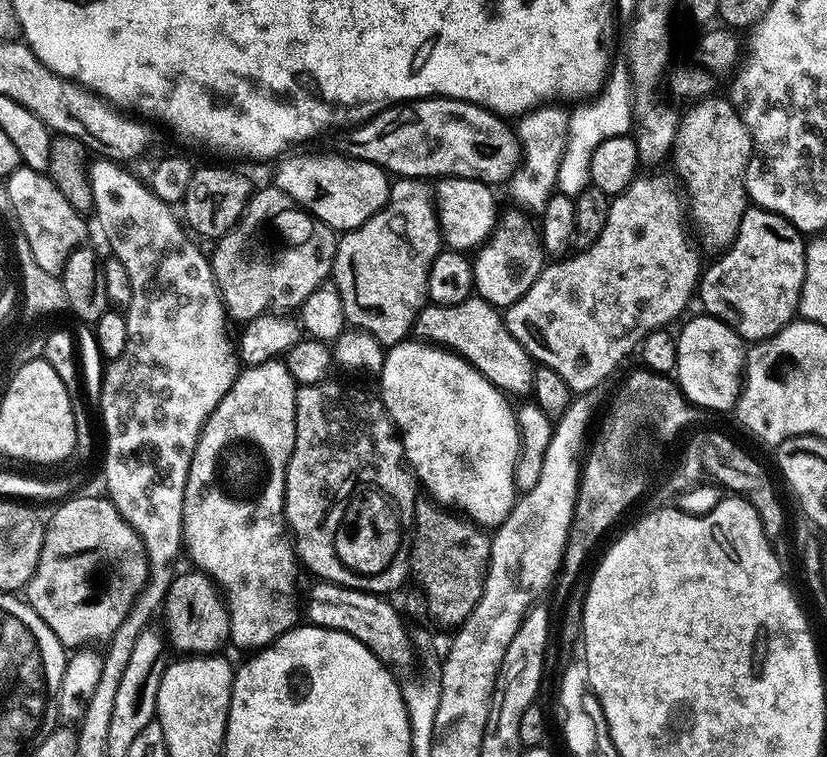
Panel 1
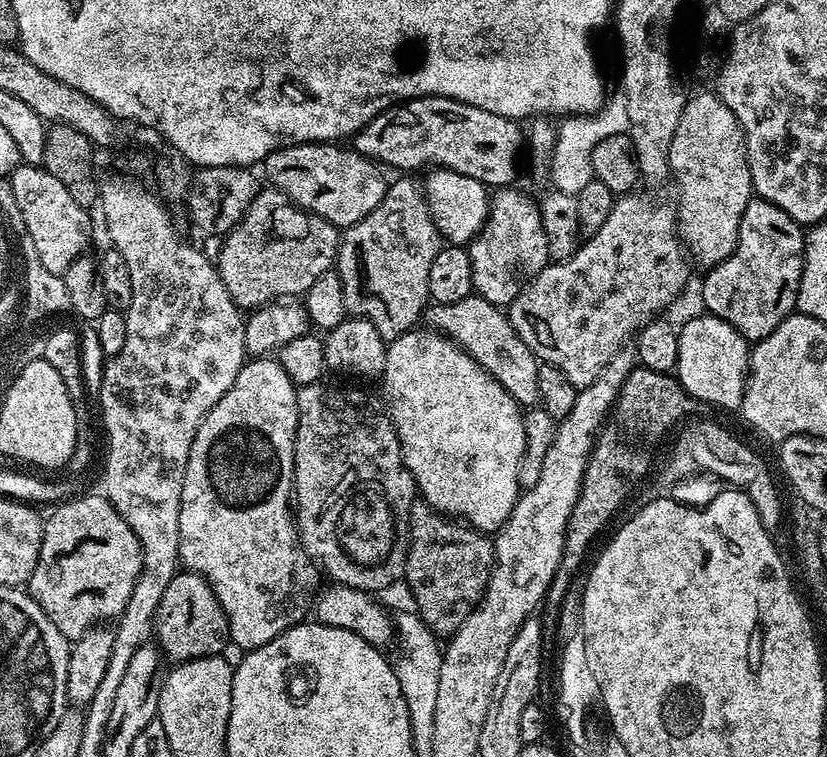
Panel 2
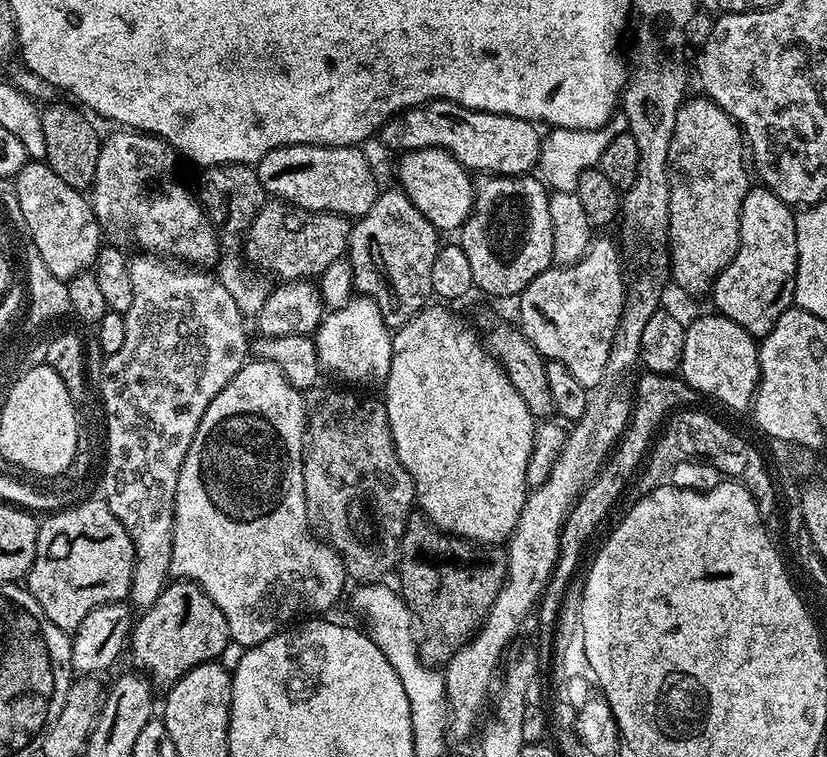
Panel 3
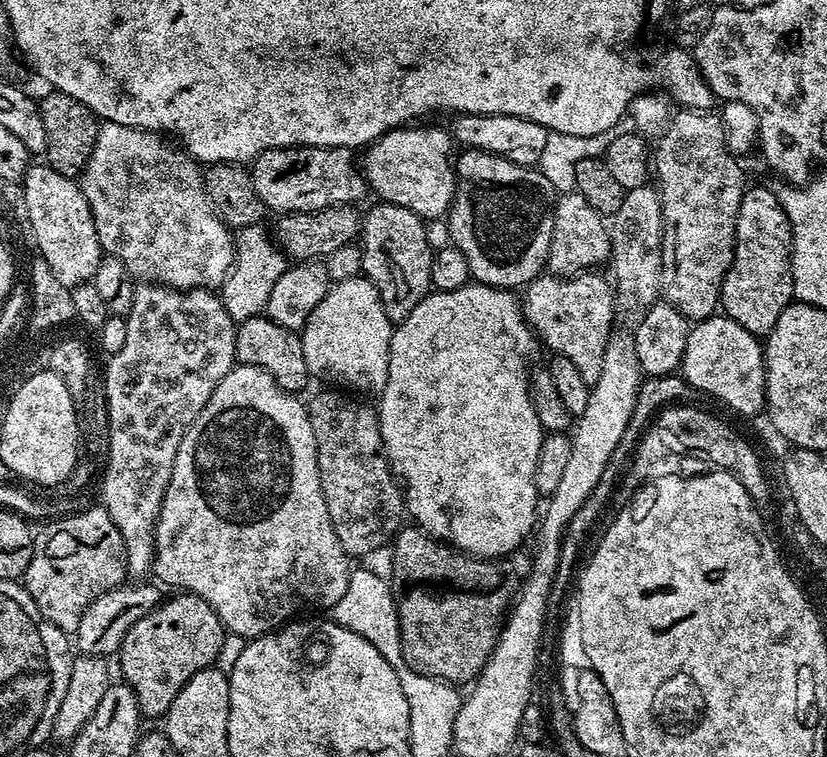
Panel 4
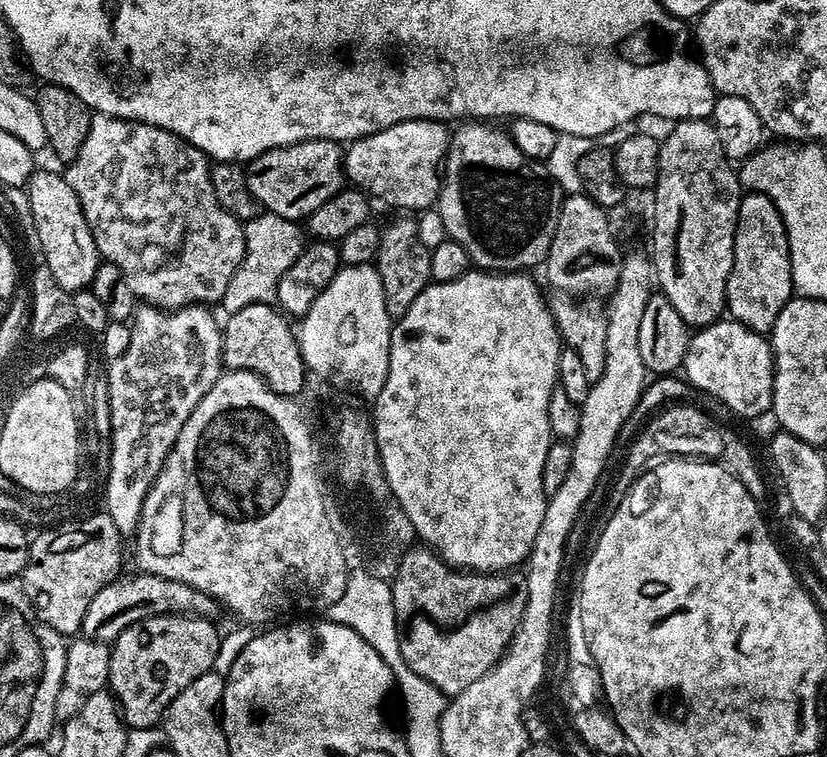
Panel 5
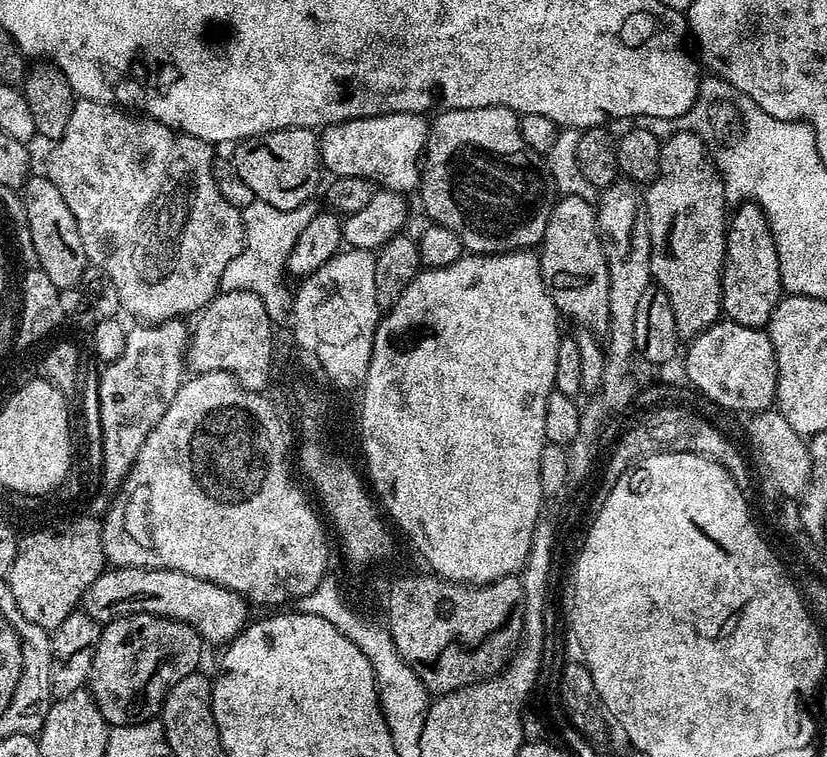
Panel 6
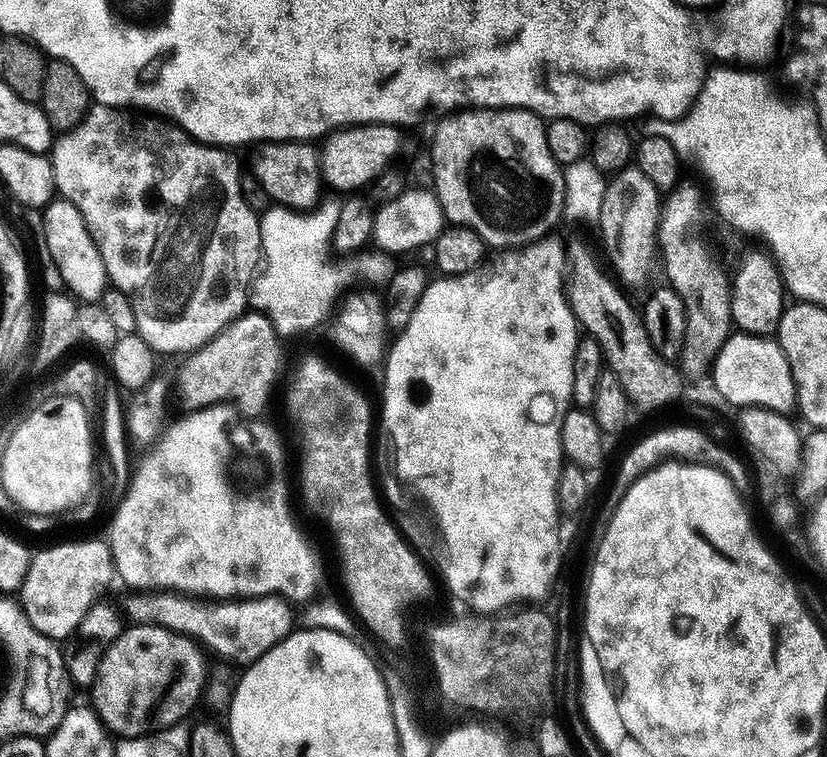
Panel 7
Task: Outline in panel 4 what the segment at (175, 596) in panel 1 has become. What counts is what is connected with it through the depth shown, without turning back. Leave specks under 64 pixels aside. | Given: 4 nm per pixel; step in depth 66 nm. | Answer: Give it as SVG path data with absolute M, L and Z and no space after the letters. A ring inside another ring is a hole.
M181 591L173 600L165 599L159 607L130 626L120 644L120 672L123 683L132 688L141 717L159 721L167 716L170 702L178 698L178 690L203 668L217 663L224 648L226 629L215 608L192 592Z

